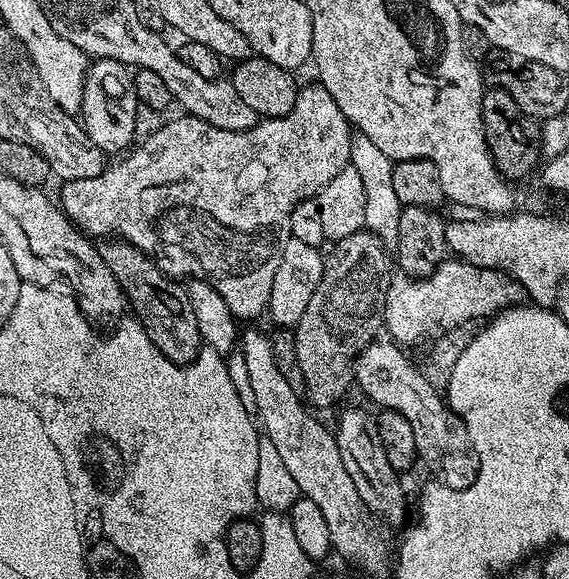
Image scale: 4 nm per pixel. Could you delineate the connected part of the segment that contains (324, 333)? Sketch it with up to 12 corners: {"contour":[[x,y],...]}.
{"contour":[[374,233],[335,242],[294,326],[307,400],[353,388],[394,276]]}

